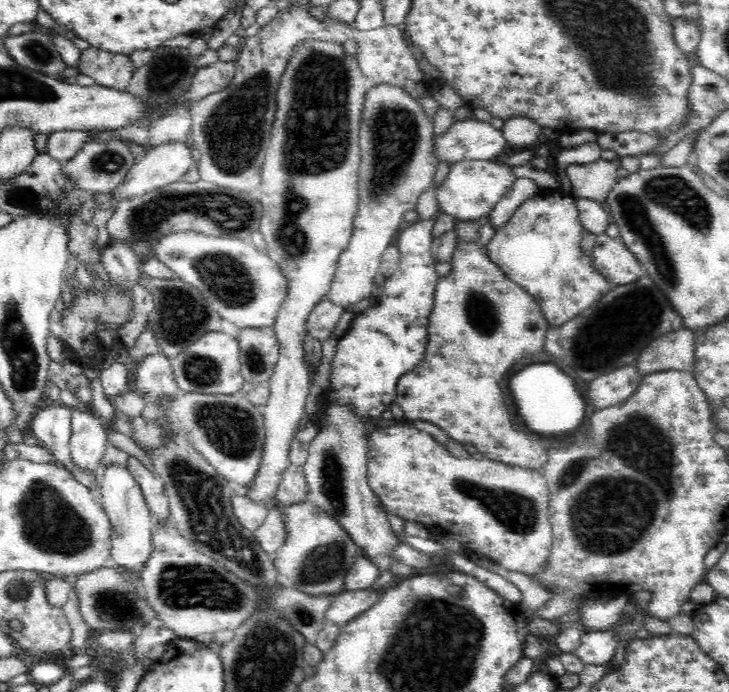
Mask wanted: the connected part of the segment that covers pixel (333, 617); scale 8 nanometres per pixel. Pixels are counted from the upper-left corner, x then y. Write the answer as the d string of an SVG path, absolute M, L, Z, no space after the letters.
M372 588L365 590L343 591L332 596L332 605L326 614L326 623L344 627L366 612L378 602L379 594Z

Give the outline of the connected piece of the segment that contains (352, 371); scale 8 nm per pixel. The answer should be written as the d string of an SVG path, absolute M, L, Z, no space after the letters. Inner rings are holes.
M439 211L436 216L426 220L418 220L413 225L405 228L399 234L398 249L401 255L400 265L386 278L384 284L377 289L376 299L371 308L355 315L350 328L340 337L336 345L335 357L331 364L329 386L320 397L323 406L319 408L313 422L321 425L325 416L326 406L330 404L350 405L352 411L381 419L382 412L396 408L395 398L399 378L410 372L420 364L424 358L428 342L428 325L430 311L433 307L434 293L439 281L435 261L431 254L432 230L436 217L444 213Z

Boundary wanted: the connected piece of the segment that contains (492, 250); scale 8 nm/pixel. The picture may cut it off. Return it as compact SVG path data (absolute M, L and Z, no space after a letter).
M559 189L542 190L497 230L486 246L487 254L506 277L534 298L549 326L560 326L594 306L613 286L594 267L593 257L584 254L580 240L585 233L573 196Z

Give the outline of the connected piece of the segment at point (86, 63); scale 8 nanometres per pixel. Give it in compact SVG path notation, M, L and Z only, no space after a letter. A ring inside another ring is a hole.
M90 45L81 51L79 72L91 76L100 86L127 90L136 66L127 54L112 53Z

